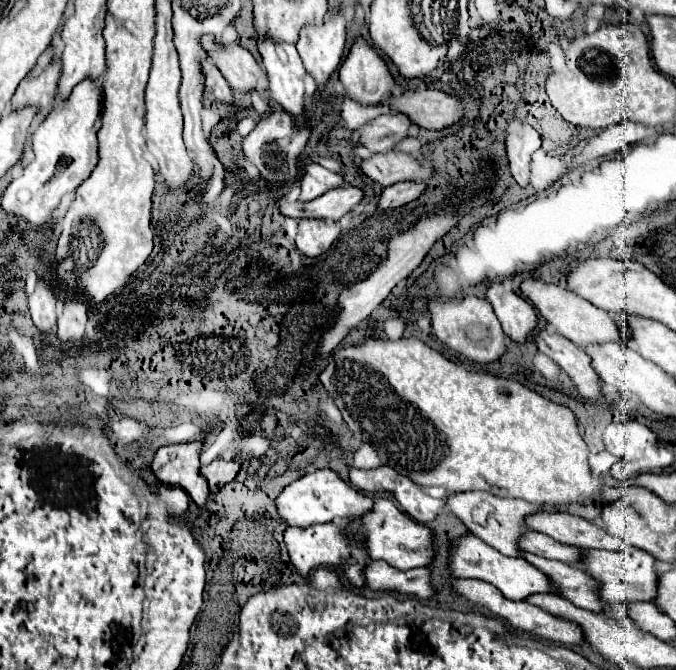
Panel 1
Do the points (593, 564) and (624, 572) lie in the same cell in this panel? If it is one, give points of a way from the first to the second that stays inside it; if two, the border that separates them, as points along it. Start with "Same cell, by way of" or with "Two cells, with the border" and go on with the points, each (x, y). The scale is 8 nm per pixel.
Same cell, by way of (608, 565)

